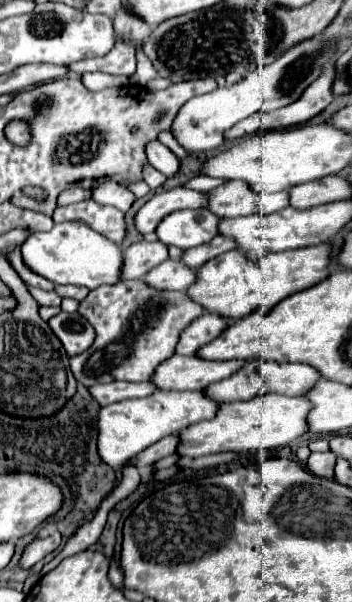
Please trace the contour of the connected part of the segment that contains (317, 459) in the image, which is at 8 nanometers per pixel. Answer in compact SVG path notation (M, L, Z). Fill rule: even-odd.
M332 451L328 453L312 453L306 461L308 469L318 475L318 477L334 477L334 465L336 465L336 455Z

